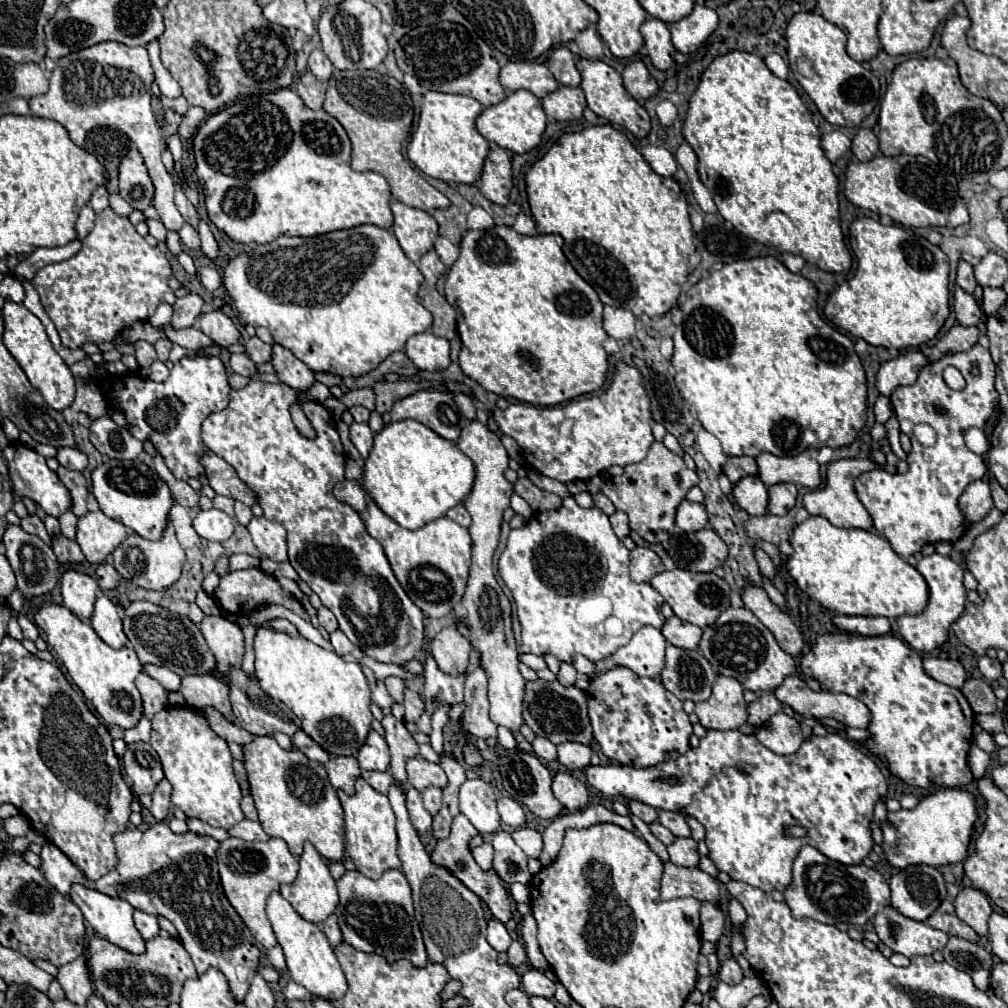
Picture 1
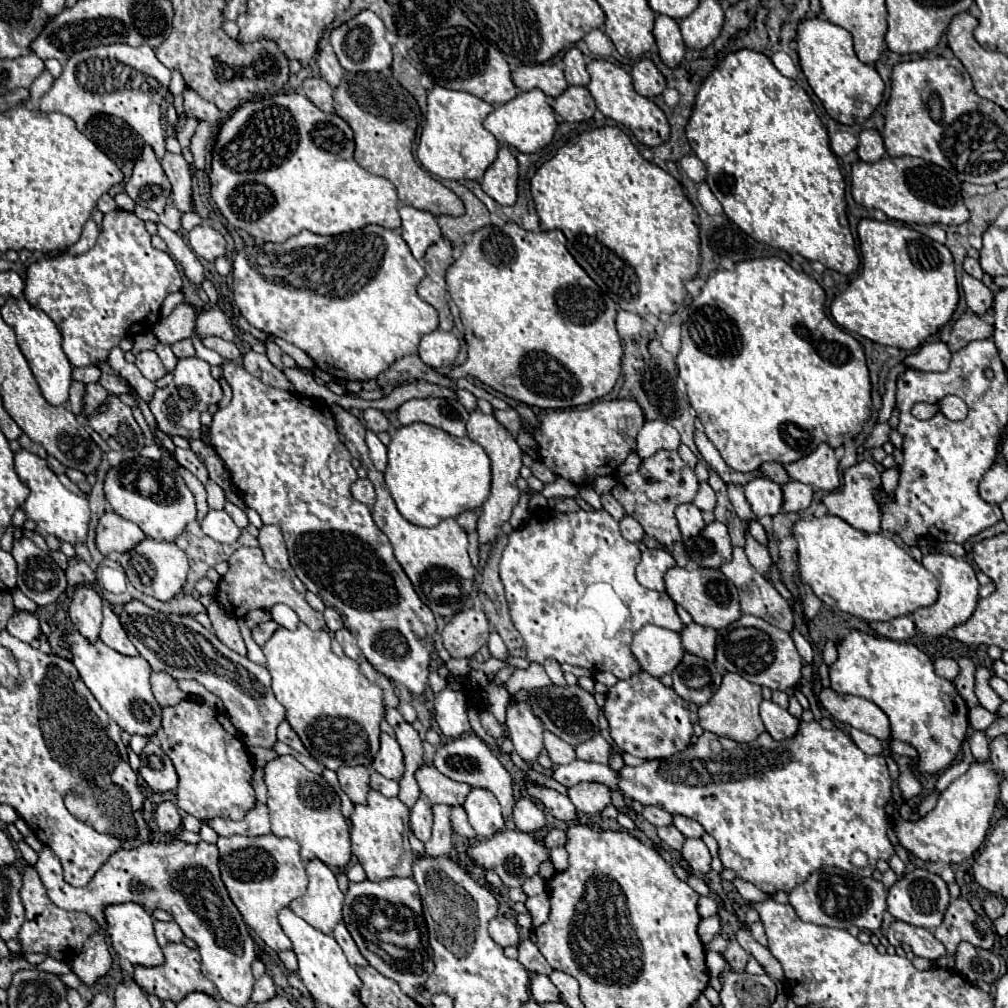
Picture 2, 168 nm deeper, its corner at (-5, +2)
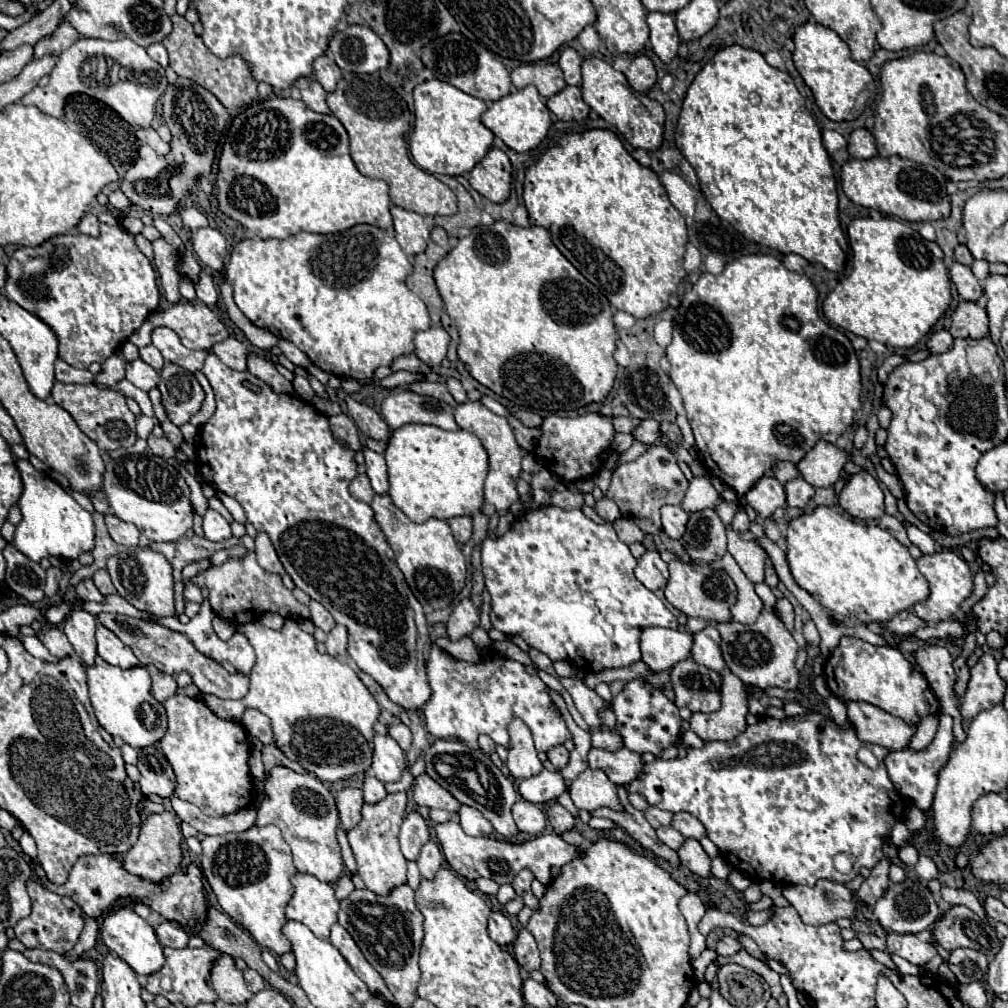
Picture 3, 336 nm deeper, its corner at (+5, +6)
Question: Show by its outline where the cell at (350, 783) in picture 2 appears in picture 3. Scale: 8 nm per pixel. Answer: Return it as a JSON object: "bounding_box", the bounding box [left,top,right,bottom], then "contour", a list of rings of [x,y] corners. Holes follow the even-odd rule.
{"bounding_box":[337,788,363,832],"contour":[[[345,788],[337,794],[337,808],[341,818],[341,828],[349,832],[361,822],[361,808],[363,808],[363,792],[357,788]]]}

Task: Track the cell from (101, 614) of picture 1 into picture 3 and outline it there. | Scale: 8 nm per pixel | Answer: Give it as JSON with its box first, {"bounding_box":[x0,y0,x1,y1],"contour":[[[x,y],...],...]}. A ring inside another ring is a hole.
{"bounding_box":[97,624,139,670],"contour":[[[97,624],[97,654],[111,666],[119,666],[125,670],[139,666],[133,650],[101,624]]]}

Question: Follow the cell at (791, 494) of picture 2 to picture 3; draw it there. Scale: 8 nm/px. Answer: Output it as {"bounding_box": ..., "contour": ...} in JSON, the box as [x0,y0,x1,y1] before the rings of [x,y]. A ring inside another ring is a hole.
{"bounding_box":[785,478,815,508],"contour":[[[795,478],[785,484],[785,492],[787,492],[787,504],[791,508],[805,508],[807,502],[813,498],[815,488],[807,484],[803,478]]]}

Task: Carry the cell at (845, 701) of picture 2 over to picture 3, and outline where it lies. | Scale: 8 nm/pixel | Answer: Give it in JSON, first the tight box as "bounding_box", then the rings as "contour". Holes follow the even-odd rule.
{"bounding_box":[847,702,915,750],"contour":[[[847,702],[847,714],[863,742],[879,744],[889,750],[907,750],[915,734],[915,724],[907,724],[867,702]]]}

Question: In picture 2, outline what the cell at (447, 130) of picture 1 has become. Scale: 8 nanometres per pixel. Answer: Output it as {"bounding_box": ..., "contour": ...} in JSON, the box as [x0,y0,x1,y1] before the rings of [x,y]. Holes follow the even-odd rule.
{"bounding_box":[417,86,499,180],"contour":[[[435,86],[427,98],[427,120],[419,138],[417,159],[431,174],[449,180],[479,180],[497,158],[499,142],[483,128],[483,120],[493,110],[485,100],[457,90]]]}

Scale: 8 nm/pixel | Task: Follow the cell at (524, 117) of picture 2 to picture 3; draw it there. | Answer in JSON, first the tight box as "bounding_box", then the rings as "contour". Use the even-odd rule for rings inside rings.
{"bounding_box":[481,86,551,152],"contour":[[[535,86],[513,90],[505,98],[493,102],[487,108],[487,112],[481,116],[481,120],[497,138],[501,138],[515,152],[529,152],[529,150],[537,148],[539,142],[545,138],[545,134],[551,128],[551,114],[549,114],[545,102],[541,102]]]}

